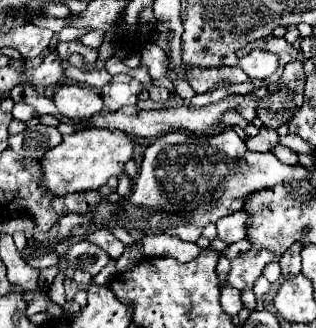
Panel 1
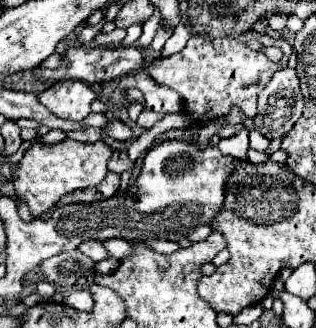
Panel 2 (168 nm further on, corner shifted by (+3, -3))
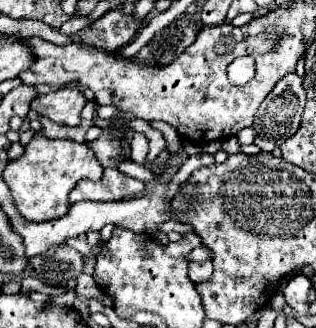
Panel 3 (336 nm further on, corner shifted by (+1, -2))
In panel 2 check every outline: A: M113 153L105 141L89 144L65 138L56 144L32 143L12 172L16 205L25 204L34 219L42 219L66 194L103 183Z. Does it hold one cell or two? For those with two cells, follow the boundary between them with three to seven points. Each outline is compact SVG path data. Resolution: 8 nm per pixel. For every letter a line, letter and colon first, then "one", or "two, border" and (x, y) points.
A: one

